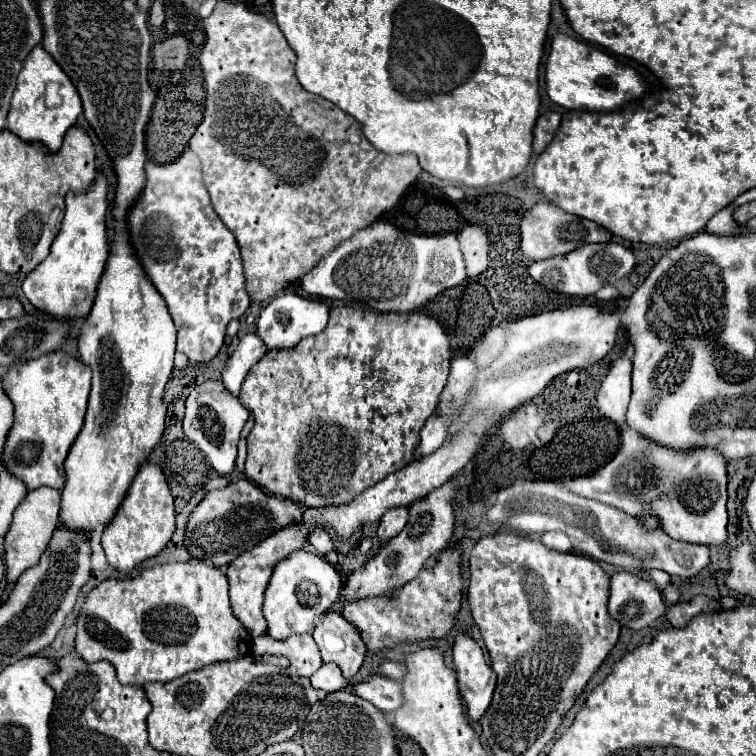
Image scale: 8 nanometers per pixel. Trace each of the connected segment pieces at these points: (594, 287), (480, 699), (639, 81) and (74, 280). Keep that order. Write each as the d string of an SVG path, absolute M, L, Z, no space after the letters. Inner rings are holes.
M598 243L598 245L584 245L580 249L574 249L566 255L558 255L552 259L534 261L528 271L532 279L544 285L546 289L572 297L588 297L594 295L598 289L602 289L602 285L616 283L618 279L628 275L632 267L634 267L634 255L630 249L618 243Z
M470 635L456 637L454 671L470 719L480 721L480 717L484 715L484 711L492 701L496 687L496 673L486 663L480 645Z
M564 33L552 37L544 77L546 77L546 93L550 101L568 111L576 111L576 109L616 111L622 109L626 103L644 97L648 89L646 81L632 67L620 65L620 61L616 61L606 51L590 47Z
M98 173L92 189L86 195L68 195L66 197L66 217L62 229L52 243L50 255L26 275L22 285L26 299L34 309L50 313L56 319L80 319L90 313L90 307L96 297L96 285L100 281L102 269L108 257L108 237L106 237L106 211L108 211L108 183L102 173Z

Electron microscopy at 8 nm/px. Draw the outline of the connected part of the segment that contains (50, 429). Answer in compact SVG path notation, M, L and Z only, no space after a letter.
M64 351L16 363L2 375L2 389L14 405L14 423L4 443L2 461L10 475L24 481L28 491L44 485L52 489L64 487L64 461L84 423L90 377L88 365Z

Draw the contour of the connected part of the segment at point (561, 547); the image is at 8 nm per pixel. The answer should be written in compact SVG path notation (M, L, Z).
M550 531L542 535L544 545L550 545L550 549L556 551L570 551L570 539L562 531Z

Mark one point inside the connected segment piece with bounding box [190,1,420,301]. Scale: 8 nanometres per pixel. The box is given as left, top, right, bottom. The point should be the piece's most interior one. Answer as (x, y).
(291, 176)

